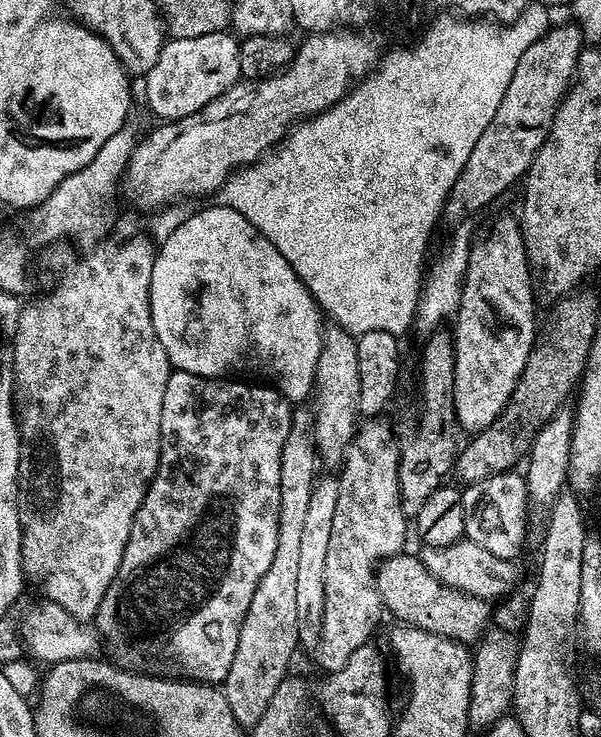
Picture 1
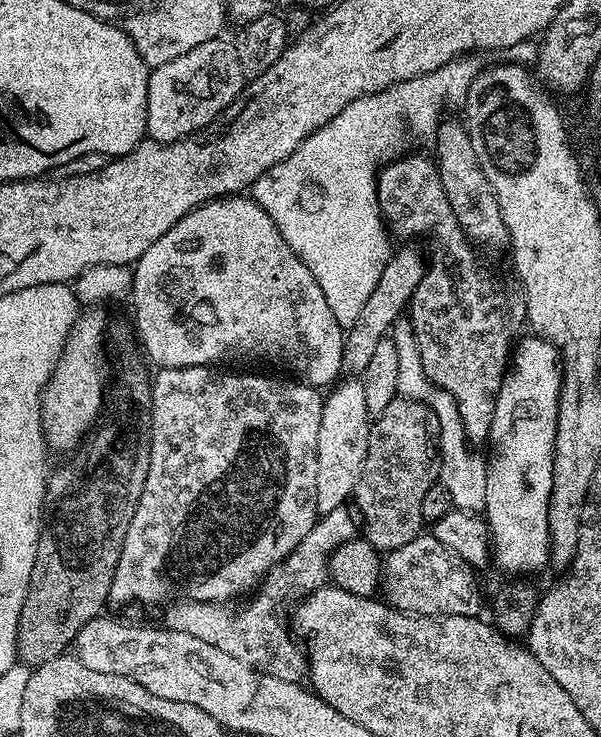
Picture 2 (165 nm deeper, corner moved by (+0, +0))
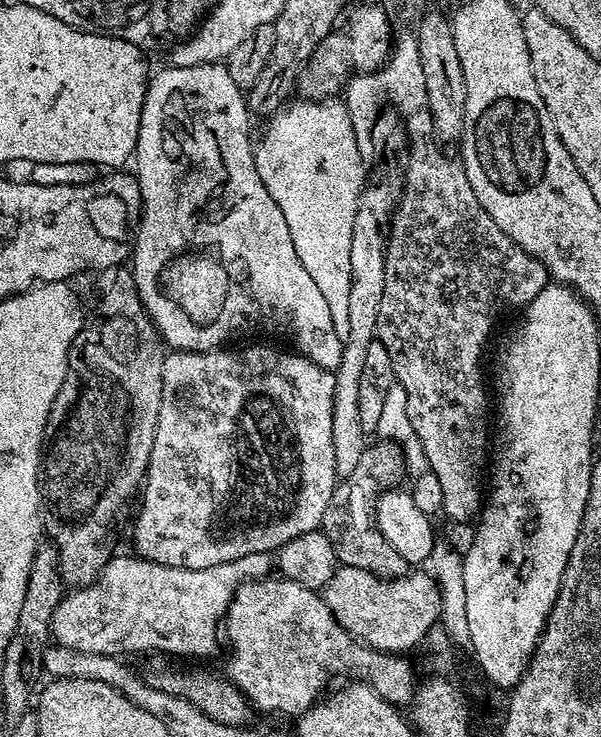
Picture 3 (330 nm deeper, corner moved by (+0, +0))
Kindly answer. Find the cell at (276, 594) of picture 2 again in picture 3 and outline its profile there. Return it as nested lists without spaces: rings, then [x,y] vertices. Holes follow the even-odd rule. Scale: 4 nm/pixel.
[[[270,552],[246,554],[237,560],[206,566],[202,570],[166,566],[139,555],[113,555],[103,573],[85,588],[69,591],[60,601],[52,622],[52,640],[59,647],[82,654],[123,657],[123,652],[148,652],[172,656],[212,656],[222,648],[222,625],[234,594],[249,580],[263,580],[273,571],[274,556]]]

